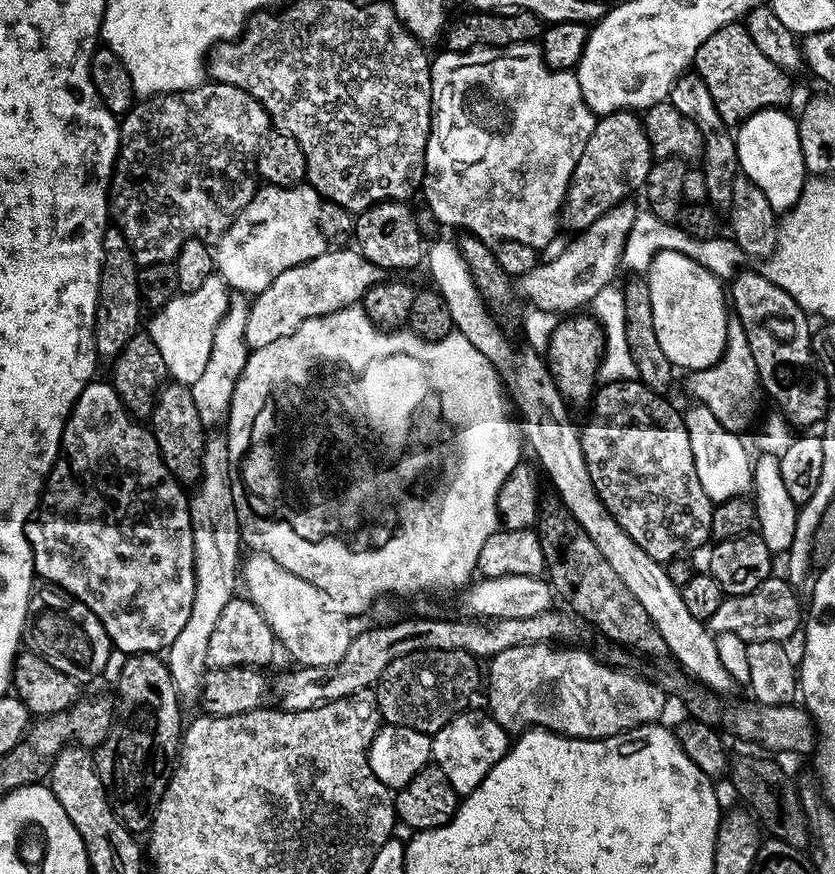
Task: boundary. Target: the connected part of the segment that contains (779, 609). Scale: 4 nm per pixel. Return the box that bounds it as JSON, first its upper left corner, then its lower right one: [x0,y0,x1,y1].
[706,574,801,643]

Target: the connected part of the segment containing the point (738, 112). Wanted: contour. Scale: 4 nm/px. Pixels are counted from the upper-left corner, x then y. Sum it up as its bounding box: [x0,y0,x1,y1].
[694,23,793,126]

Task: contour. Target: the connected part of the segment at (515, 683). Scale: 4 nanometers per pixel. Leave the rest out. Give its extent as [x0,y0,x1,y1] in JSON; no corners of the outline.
[486,643,664,740]

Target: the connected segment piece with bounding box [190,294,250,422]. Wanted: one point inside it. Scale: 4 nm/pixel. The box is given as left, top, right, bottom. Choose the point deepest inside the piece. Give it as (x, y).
(213, 392)

